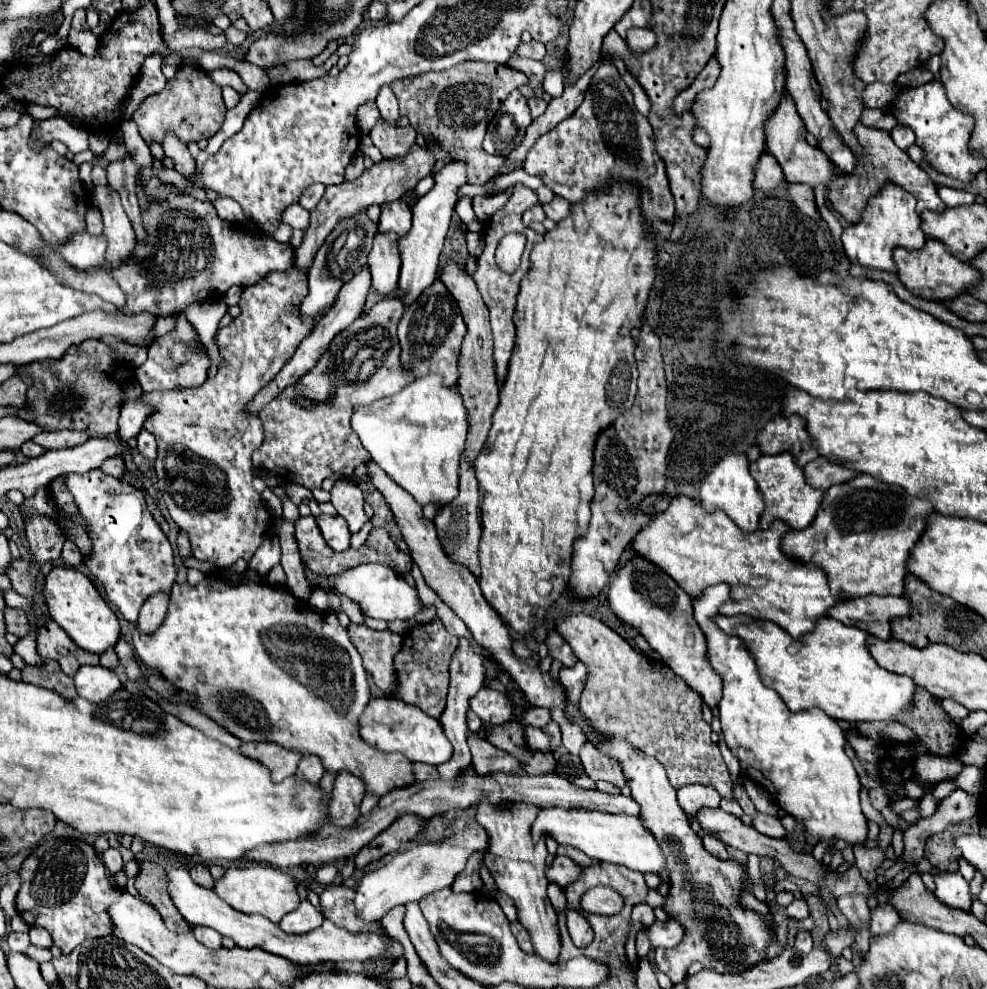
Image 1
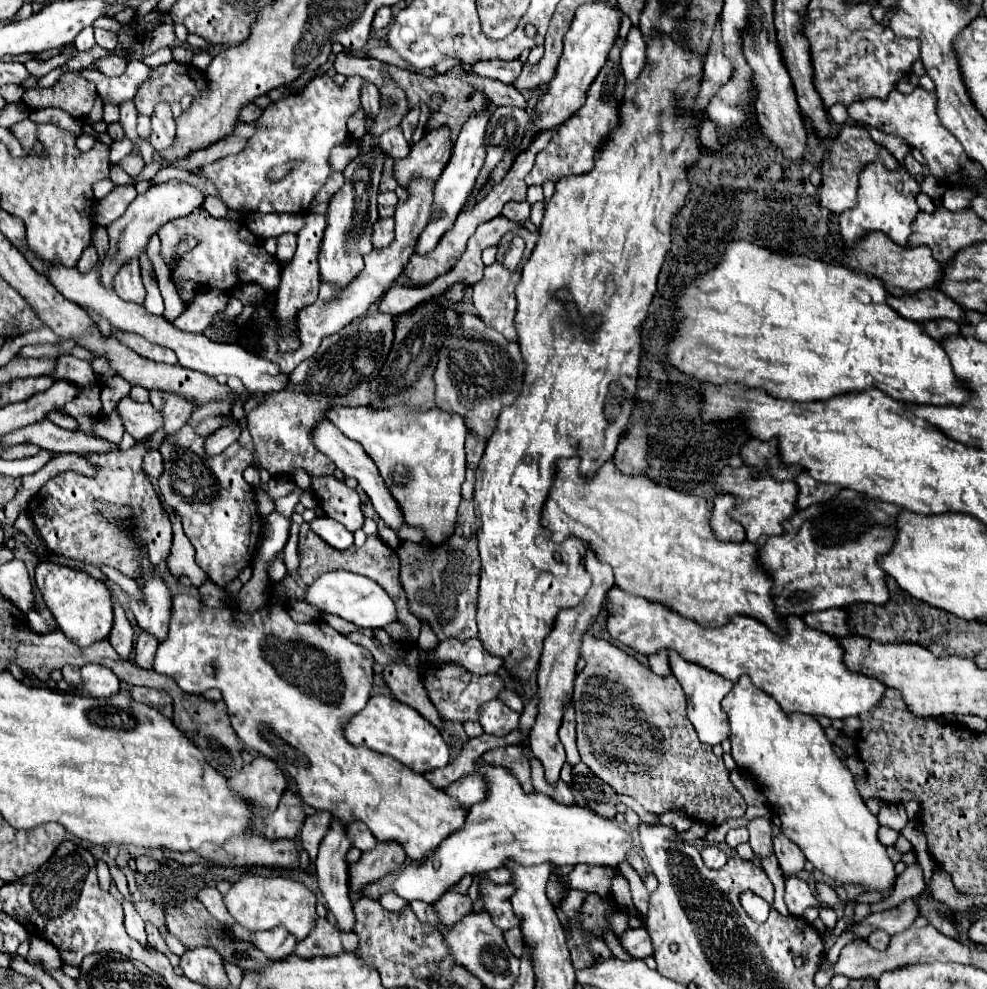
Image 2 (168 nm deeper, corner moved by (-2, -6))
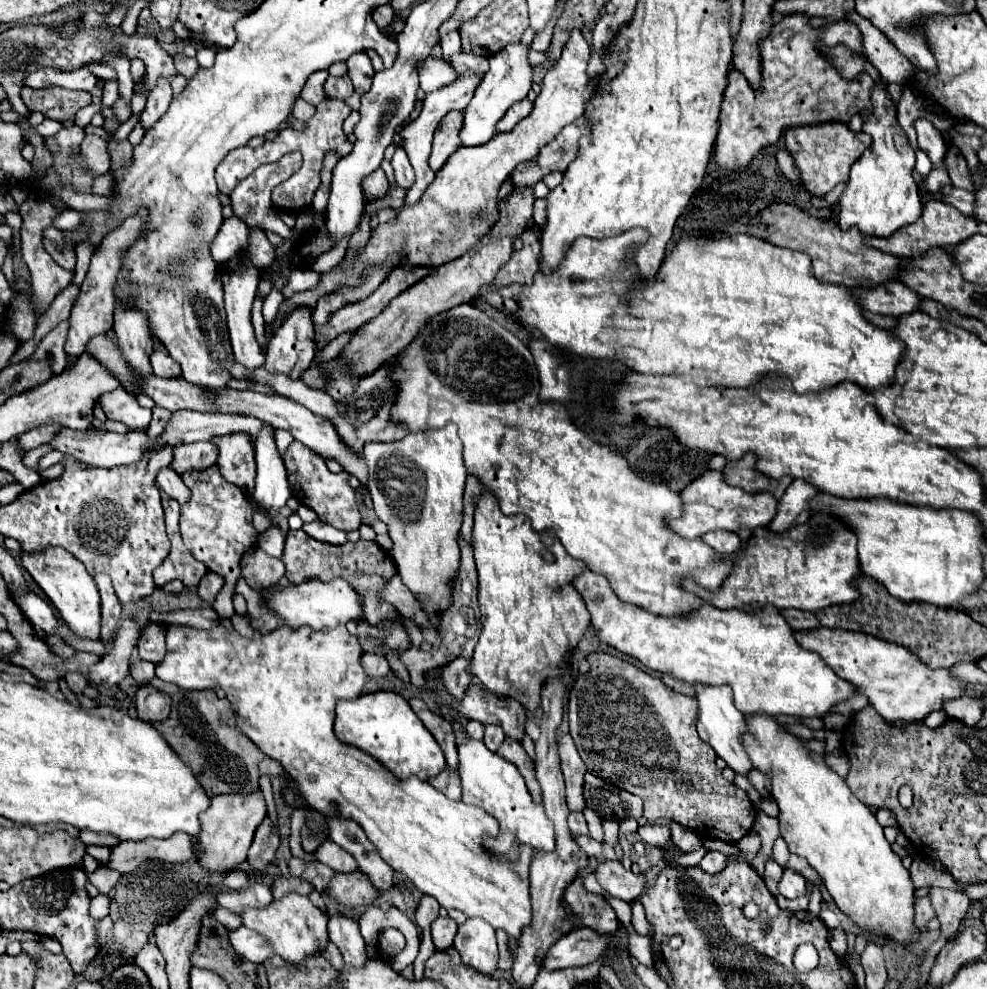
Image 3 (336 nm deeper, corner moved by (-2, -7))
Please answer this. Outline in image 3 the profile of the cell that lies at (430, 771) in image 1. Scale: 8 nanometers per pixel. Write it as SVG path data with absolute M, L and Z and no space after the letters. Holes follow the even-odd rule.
M446 767L440 775L432 777L428 783L434 785L438 791L442 791L450 799L460 799L462 797L462 783L460 783L458 769L448 769Z

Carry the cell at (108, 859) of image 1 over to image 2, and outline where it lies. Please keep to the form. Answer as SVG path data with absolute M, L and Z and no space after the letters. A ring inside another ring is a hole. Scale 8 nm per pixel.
M124 900L122 906L124 910L124 926L128 935L143 946L150 946L147 941L144 920L128 900Z

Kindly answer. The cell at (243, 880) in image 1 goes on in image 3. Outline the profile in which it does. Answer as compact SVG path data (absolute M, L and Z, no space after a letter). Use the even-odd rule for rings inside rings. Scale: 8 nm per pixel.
M286 893L280 901L274 899L266 907L246 907L240 917L248 929L262 933L274 945L276 955L286 957L290 963L302 961L302 957L308 957L308 953L320 953L328 945L328 915L324 915L306 895Z

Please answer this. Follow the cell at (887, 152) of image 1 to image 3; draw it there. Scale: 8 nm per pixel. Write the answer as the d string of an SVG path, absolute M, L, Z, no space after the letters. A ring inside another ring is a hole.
M823 123L818 127L792 127L786 131L784 139L786 149L794 159L794 165L800 169L804 187L816 197L826 197L826 193L830 193L838 183L846 183L850 167L872 143L868 134L854 133L844 123Z

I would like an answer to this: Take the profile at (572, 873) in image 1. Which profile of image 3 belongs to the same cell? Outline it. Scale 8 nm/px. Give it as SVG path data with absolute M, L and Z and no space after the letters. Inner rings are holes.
M604 861L594 871L596 881L600 883L604 895L618 897L624 901L636 901L644 889L646 879L642 875L634 875L632 871L626 871L620 861Z

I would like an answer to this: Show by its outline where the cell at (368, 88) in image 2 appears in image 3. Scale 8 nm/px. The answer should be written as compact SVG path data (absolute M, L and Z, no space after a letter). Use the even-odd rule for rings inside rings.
M354 53L352 57L348 57L346 65L348 65L348 77L354 83L354 91L358 95L364 95L374 79L374 69L372 69L370 57L366 53Z

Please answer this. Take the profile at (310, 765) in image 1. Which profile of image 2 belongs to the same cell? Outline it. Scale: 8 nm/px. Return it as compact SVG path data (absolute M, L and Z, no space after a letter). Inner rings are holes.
M286 792L276 808L274 814L270 814L264 822L264 836L268 840L280 840L280 838L294 838L304 822L304 802L300 796Z

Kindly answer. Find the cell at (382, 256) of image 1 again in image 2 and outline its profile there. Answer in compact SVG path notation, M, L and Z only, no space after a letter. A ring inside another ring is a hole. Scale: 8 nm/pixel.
M394 218L390 220L376 220L372 224L372 244L374 248L384 248L394 240Z

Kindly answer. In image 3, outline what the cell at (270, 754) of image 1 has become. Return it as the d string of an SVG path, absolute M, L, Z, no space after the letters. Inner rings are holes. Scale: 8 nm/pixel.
M260 789L250 795L216 795L206 813L202 813L202 833L196 839L196 845L202 853L200 863L212 871L224 871L238 867L246 859L246 853L252 845L256 827L266 817L266 799Z

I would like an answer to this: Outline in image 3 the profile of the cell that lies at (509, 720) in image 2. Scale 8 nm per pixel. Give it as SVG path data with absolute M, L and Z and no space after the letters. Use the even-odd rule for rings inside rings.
M486 725L486 729L484 729L484 745L490 751L496 751L502 745L504 737L506 735L504 735L504 731L502 731L500 725Z

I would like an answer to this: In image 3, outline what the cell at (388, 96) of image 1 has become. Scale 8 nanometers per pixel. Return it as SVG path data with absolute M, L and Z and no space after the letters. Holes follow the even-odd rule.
M396 147L394 157L392 157L392 167L394 167L394 175L396 175L396 183L404 189L408 189L414 183L414 169L406 157L406 151L402 147Z

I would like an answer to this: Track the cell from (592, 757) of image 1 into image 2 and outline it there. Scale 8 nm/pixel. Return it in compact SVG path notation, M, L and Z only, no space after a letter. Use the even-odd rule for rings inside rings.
M584 634L580 654L586 660L586 668L576 676L572 696L576 710L578 750L582 762L598 778L606 780L606 784L610 784L618 794L636 798L650 814L666 814L670 810L678 810L688 818L710 826L718 826L724 820L744 816L746 802L742 794L732 786L722 758L712 752L712 746L698 740L694 726L686 716L686 694L672 674L660 678L650 668L642 666L634 656L590 634Z

